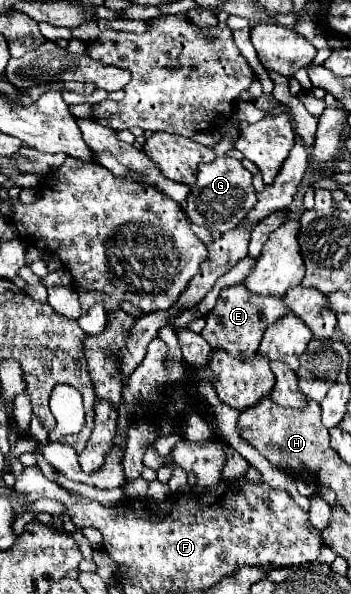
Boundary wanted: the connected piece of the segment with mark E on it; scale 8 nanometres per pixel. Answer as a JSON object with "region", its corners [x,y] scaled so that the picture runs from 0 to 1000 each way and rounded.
{"region":[[[667,478],[627,492],[615,515],[587,532],[587,549],[570,566],[615,589],[644,589],[667,603],[707,606],[729,599],[729,582],[741,579],[752,556],[798,539],[815,525],[821,519],[809,515],[803,502],[741,502],[735,495],[707,495],[695,478]]]}

